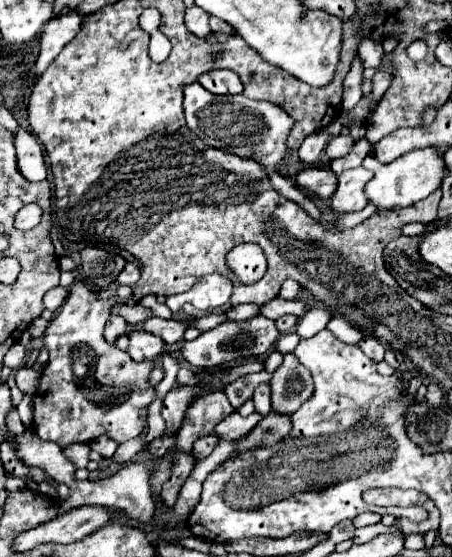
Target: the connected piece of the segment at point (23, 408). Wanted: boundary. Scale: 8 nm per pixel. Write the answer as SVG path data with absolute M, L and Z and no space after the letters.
M24 393L22 401L16 405L16 411L20 413L20 419L24 423L24 427L30 427L32 419L30 419L30 411L32 411L32 395L30 393Z

